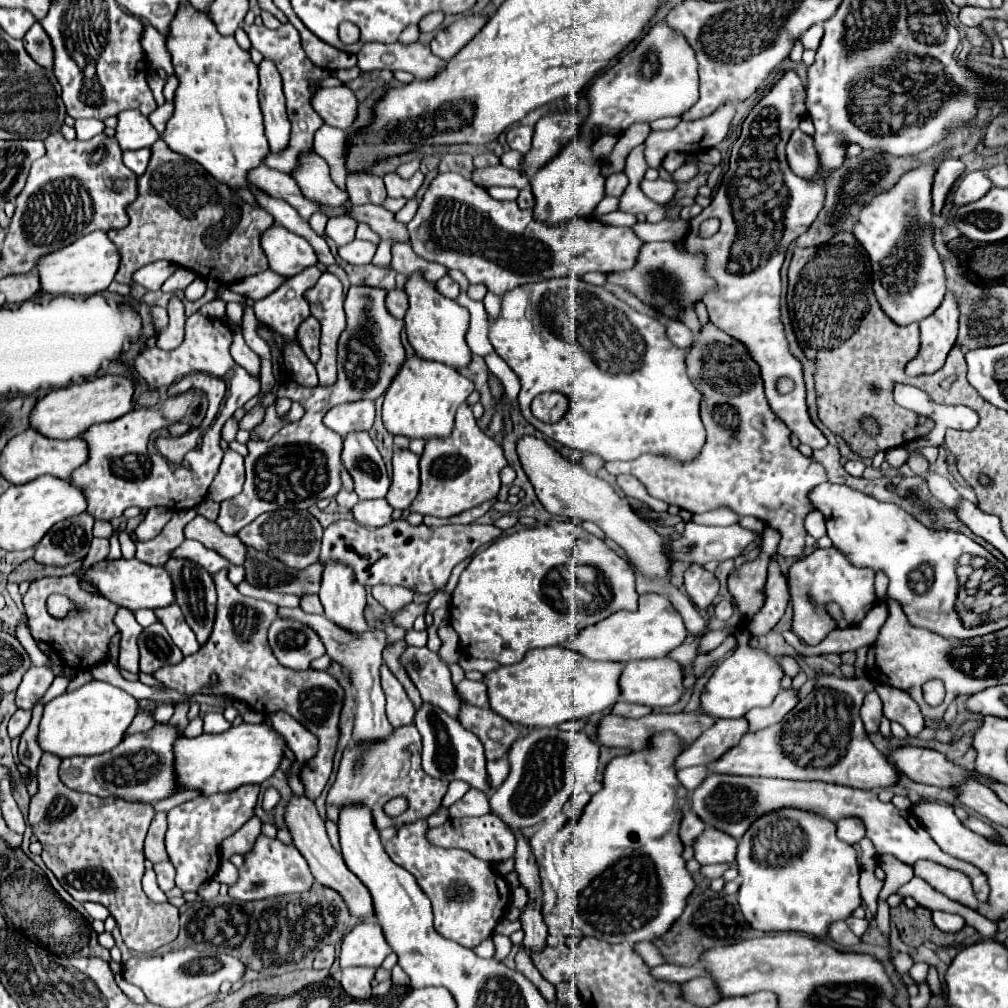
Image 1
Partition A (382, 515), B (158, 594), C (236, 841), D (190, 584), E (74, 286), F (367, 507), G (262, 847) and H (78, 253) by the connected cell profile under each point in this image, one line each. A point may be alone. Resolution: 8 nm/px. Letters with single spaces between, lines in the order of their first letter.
A F
B
C
D
E H
G

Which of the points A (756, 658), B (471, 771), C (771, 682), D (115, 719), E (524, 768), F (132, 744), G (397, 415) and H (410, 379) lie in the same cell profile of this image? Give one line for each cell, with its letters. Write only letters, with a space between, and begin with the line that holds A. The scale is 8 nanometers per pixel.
A C
B
D
E
F
G H

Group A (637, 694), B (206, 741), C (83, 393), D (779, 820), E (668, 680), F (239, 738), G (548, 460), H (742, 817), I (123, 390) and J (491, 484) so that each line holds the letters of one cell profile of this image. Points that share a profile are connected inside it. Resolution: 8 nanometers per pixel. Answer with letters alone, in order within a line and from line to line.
A E
B F
C I
D
G
H
J

